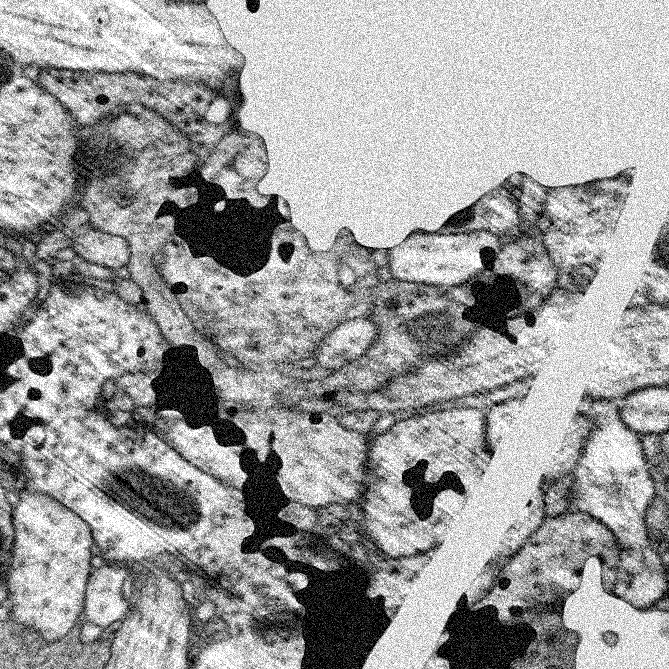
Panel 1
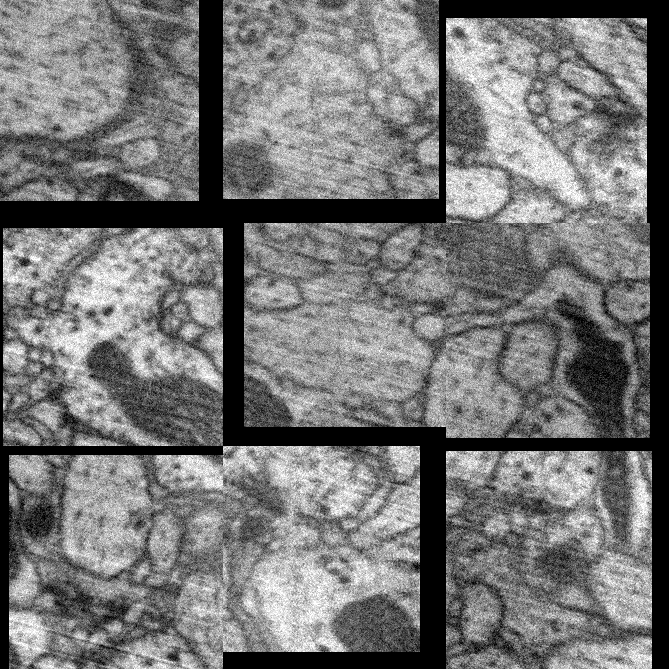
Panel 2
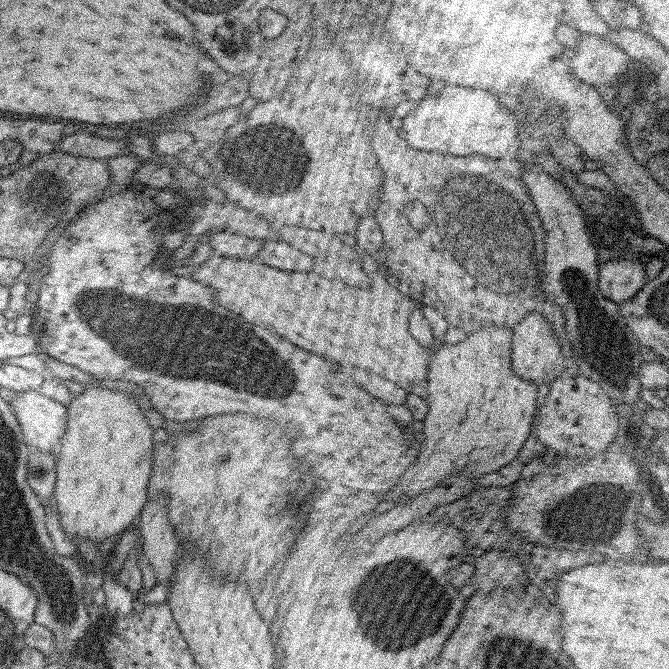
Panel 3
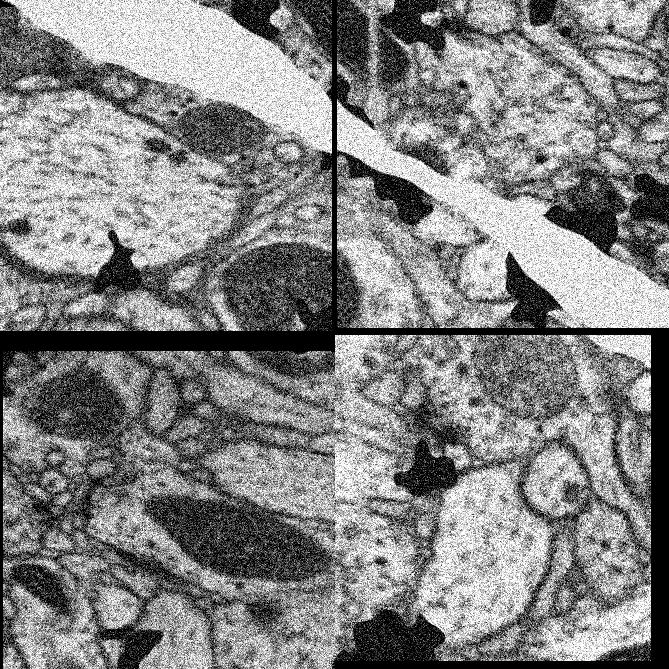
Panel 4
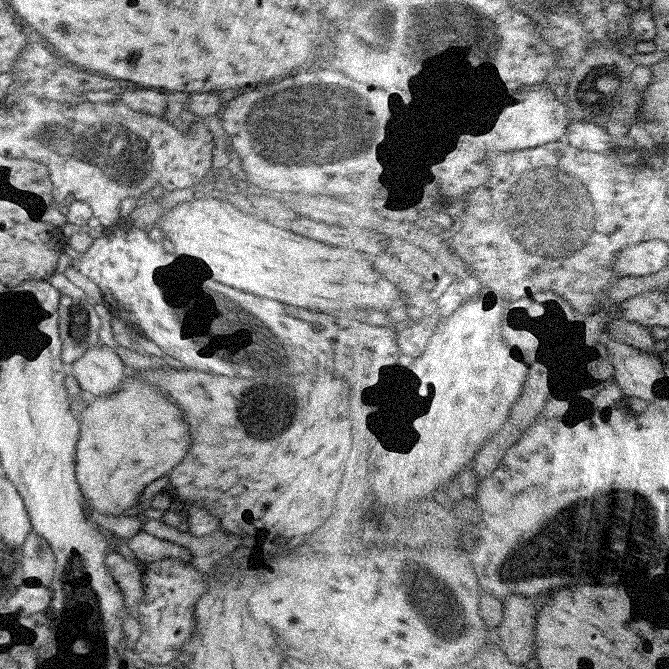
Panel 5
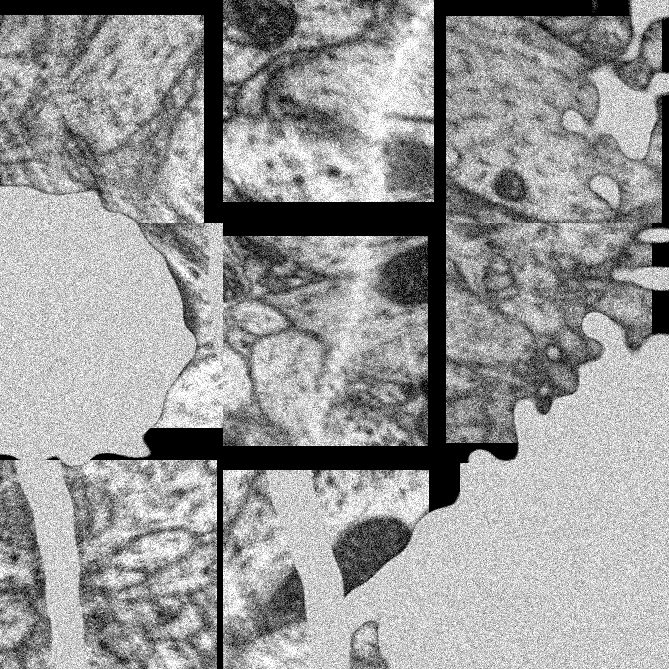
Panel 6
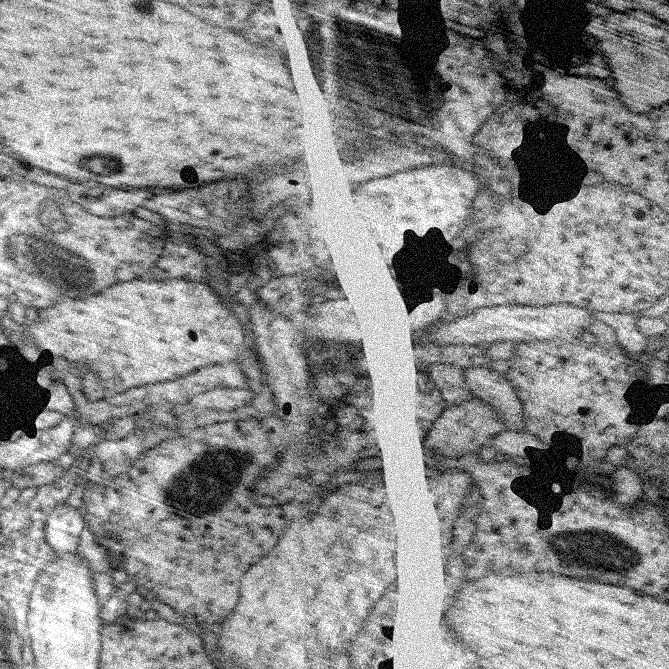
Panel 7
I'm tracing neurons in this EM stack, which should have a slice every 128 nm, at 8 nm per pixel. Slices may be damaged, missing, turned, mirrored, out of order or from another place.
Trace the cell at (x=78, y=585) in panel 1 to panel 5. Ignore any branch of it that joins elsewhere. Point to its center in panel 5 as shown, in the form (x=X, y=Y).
(x=132, y=440)

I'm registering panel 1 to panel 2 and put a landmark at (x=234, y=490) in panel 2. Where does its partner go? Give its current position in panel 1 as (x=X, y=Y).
(x=193, y=582)

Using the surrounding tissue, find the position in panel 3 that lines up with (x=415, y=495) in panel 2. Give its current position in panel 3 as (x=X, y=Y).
(x=461, y=479)

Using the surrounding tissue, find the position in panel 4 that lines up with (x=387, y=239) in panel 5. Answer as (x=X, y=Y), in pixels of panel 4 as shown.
(x=375, y=421)

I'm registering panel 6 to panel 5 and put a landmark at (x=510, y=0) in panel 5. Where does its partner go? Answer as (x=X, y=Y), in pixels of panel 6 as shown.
(x=176, y=251)

